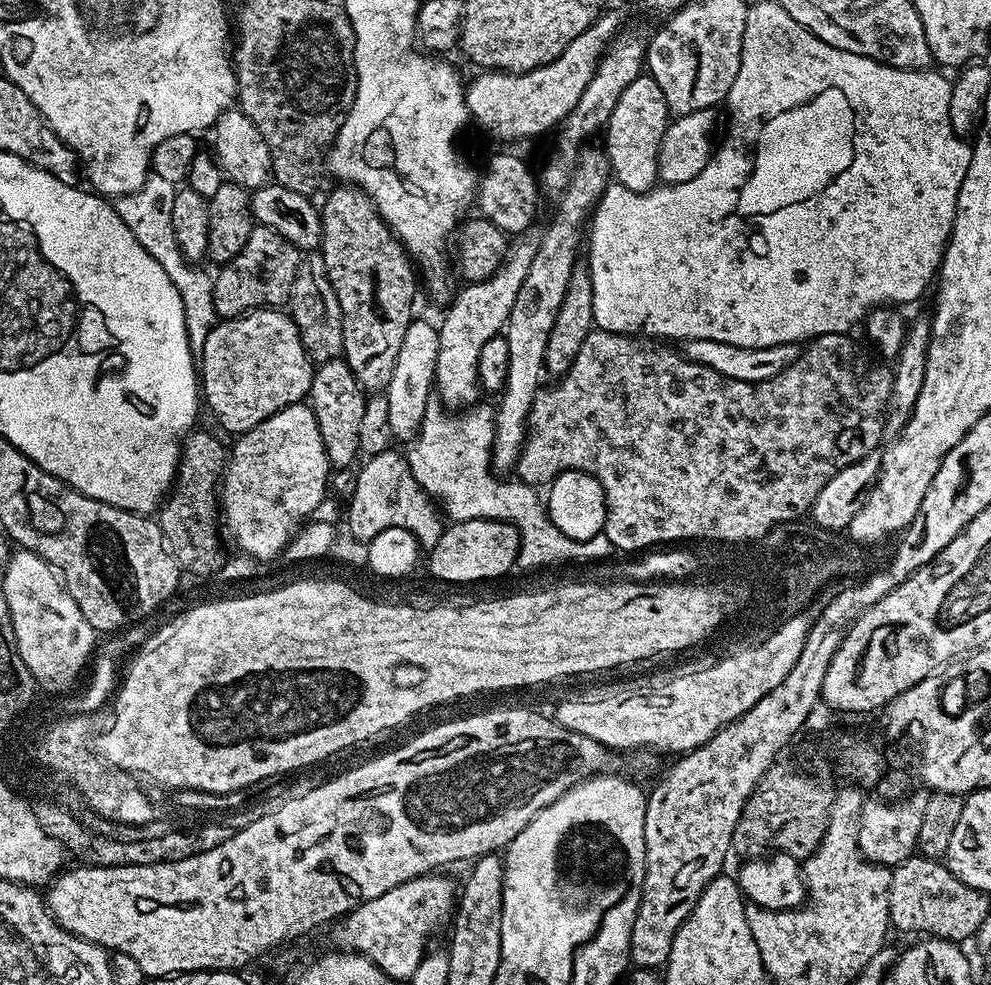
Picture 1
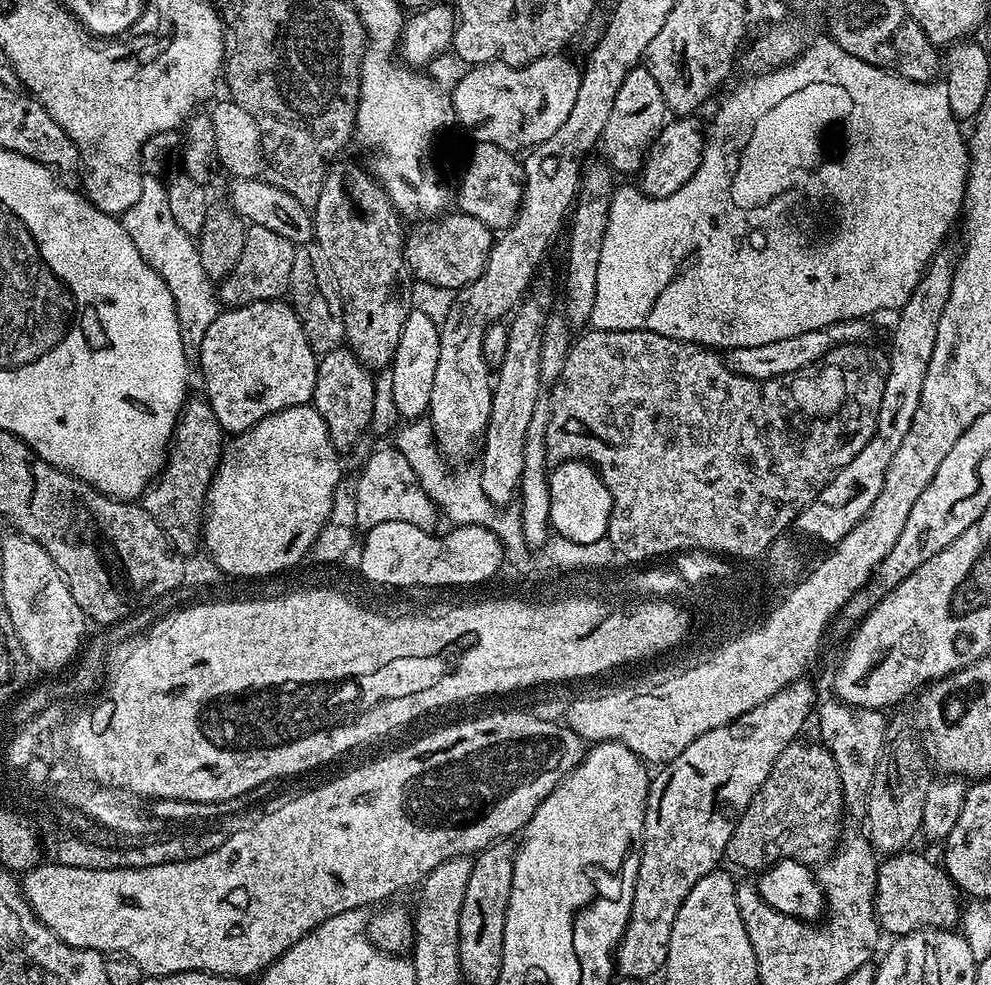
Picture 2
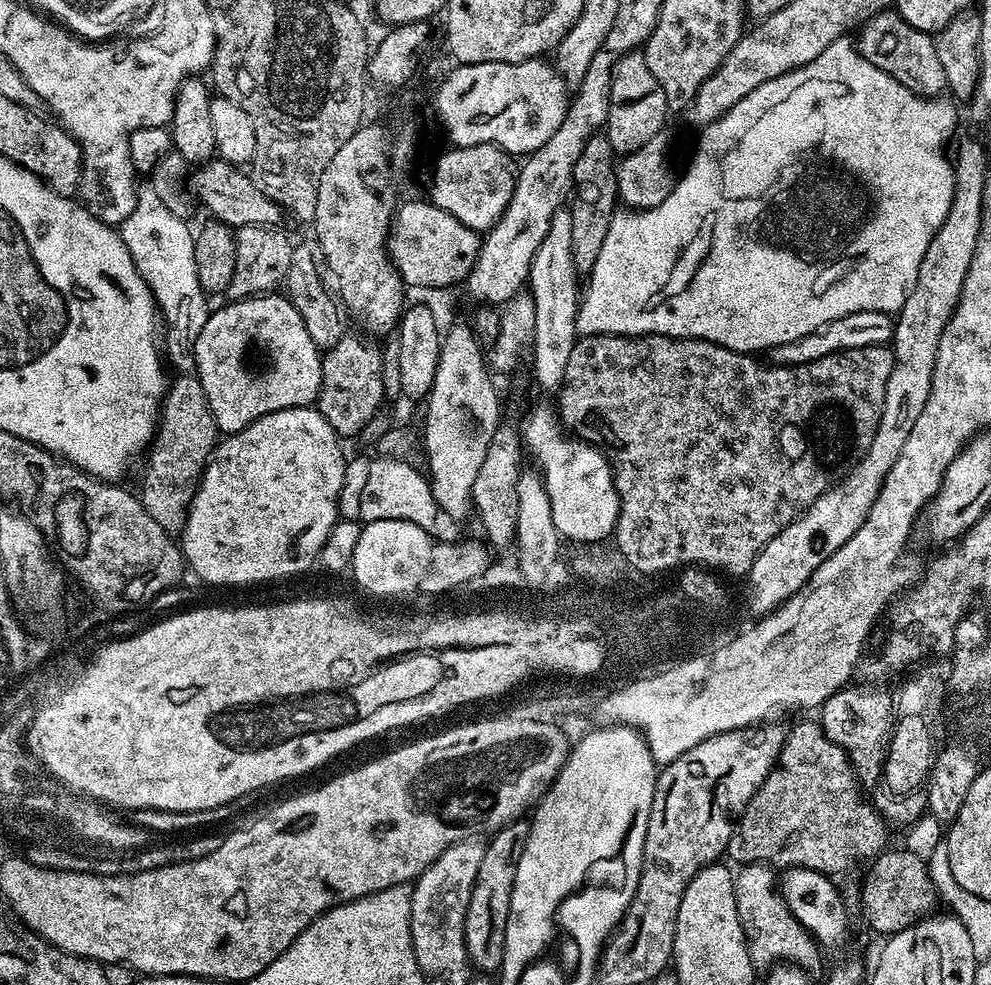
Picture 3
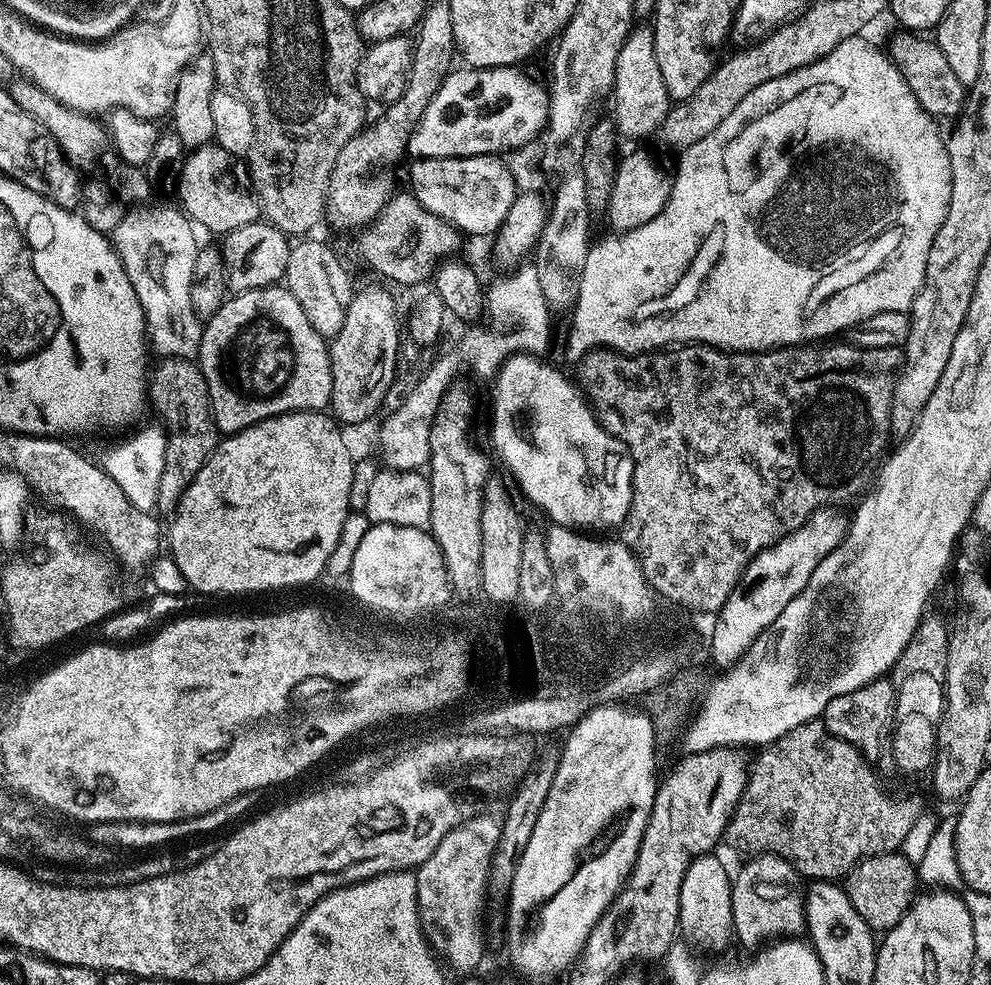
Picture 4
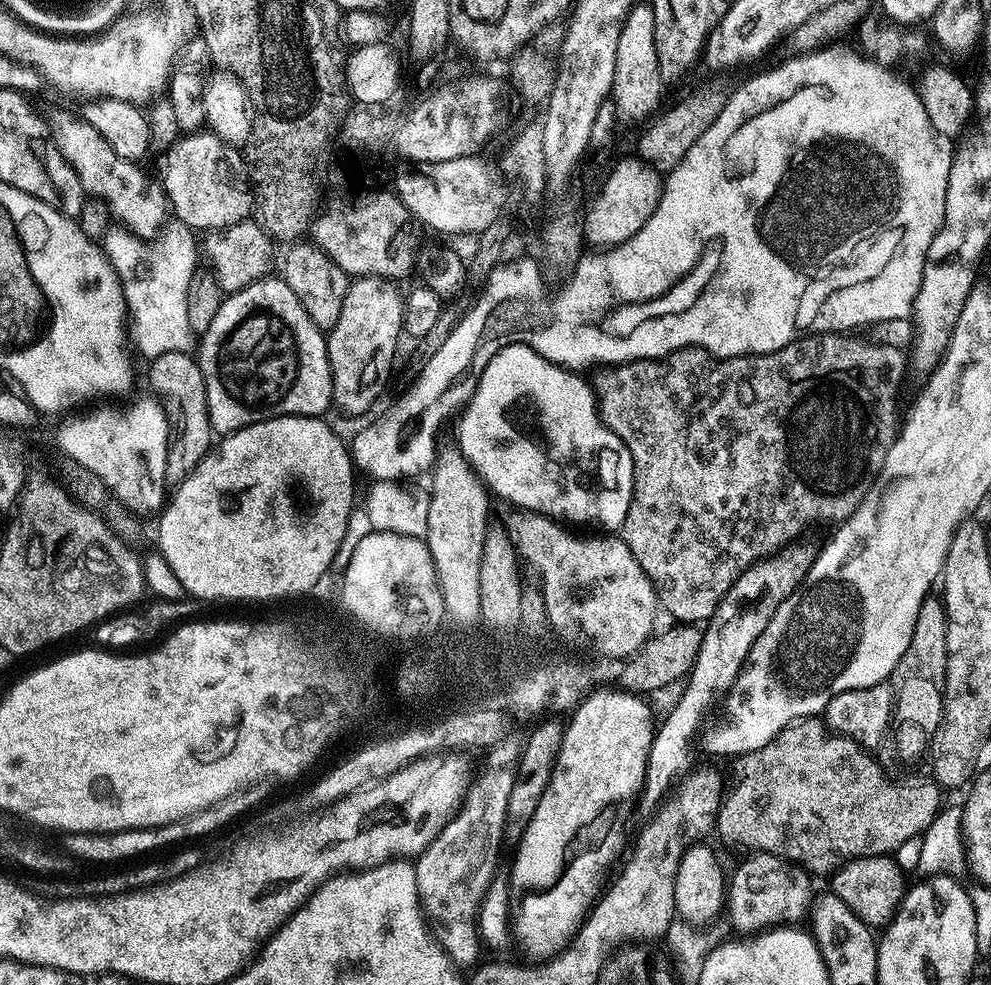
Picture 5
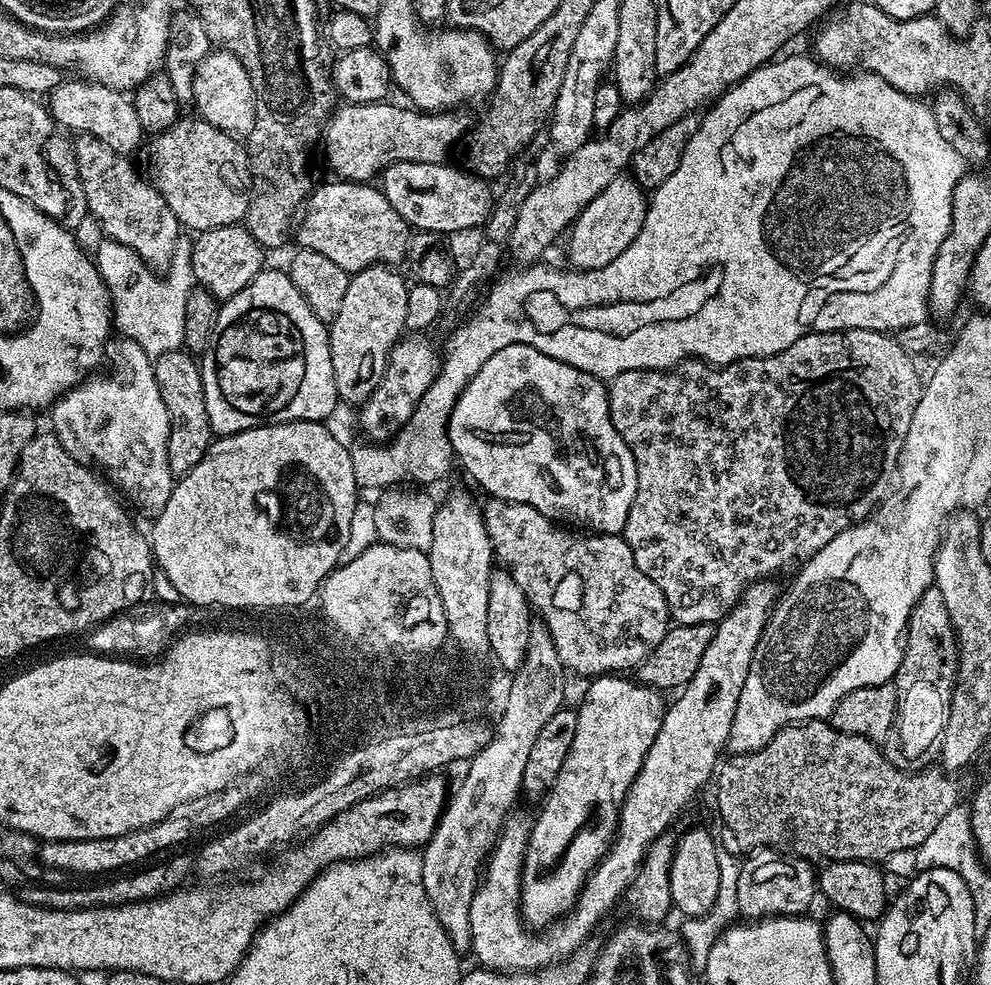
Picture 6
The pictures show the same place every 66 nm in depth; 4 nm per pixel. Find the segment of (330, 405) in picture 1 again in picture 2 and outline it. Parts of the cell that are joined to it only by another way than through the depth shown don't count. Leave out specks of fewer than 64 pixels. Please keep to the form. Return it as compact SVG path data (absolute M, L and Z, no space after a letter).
M347 346L335 348L319 357L310 403L318 410L318 414L322 414L330 442L341 454L347 453L347 448L354 447L372 424L372 415L376 412L376 384L372 376L369 368Z

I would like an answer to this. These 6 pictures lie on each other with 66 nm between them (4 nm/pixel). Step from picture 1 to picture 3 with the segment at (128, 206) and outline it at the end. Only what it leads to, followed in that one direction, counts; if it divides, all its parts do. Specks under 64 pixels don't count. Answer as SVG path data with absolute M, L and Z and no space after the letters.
M148 186L143 189L139 193L138 199L136 201L136 205L134 206L134 214L130 214L130 218L126 218L123 220L119 226L118 231L120 237L126 242L126 246L130 250L130 254L134 258L134 262L136 263L136 268L142 274L142 278L146 282L146 286L150 286L150 290L152 291L152 296L156 299L156 307L160 309L160 315L162 317L163 323L166 325L167 331L168 328L172 331L172 337L167 337L166 346L170 348L170 352L172 354L172 360L170 356L170 364L172 364L177 369L175 370L180 374L192 374L196 371L196 353L194 351L196 346L196 339L198 338L198 334L202 334L202 326L206 326L206 322L208 321L210 315L210 307L208 308L208 304L204 299L206 299L206 293L203 286L200 284L198 280L198 266L194 262L194 246L196 245L196 238L193 232L193 229L188 229L190 226L188 220L183 220L182 218L178 218L178 214L170 214L170 210L166 210L166 206L162 202L162 198L158 198L158 194L154 194L154 190L152 187Z

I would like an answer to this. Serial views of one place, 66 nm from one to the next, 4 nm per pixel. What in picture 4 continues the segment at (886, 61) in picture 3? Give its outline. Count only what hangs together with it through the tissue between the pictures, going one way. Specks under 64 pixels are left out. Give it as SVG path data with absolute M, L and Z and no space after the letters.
M912 30L897 31L897 36L889 42L886 47L887 55L890 57L897 70L902 74L902 78L906 82L906 86L910 86L910 90L914 94L914 98L918 98L918 102L931 116L943 118L943 116L956 116L963 110L964 92L966 96L966 86L962 82L958 82L958 78L954 75L950 62L946 62L946 54L942 54L942 50L936 45L935 39L926 37L924 34L917 34Z

